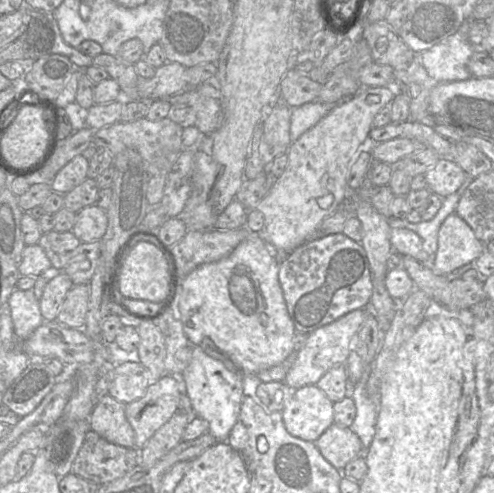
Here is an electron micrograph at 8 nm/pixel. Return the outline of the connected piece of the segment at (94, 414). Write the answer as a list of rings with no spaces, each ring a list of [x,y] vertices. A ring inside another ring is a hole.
[[[109,394],[97,399],[90,414],[90,427],[110,443],[134,448],[135,433],[126,417],[126,405]]]

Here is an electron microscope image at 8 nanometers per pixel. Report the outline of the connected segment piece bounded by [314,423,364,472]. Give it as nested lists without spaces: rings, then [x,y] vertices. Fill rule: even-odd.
[[[335,423],[314,443],[323,457],[341,472],[350,461],[364,454],[359,436],[350,427]]]

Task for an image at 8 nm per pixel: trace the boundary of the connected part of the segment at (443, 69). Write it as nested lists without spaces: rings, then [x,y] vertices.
[[[466,20],[456,33],[418,54],[419,61],[436,83],[463,81],[472,77],[467,64],[475,52],[468,41],[473,21]]]

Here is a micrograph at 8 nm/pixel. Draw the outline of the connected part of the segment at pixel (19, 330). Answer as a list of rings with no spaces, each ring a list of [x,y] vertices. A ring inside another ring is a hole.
[[[15,289],[8,299],[14,333],[19,341],[26,340],[45,320],[40,311],[40,300],[30,290]]]

